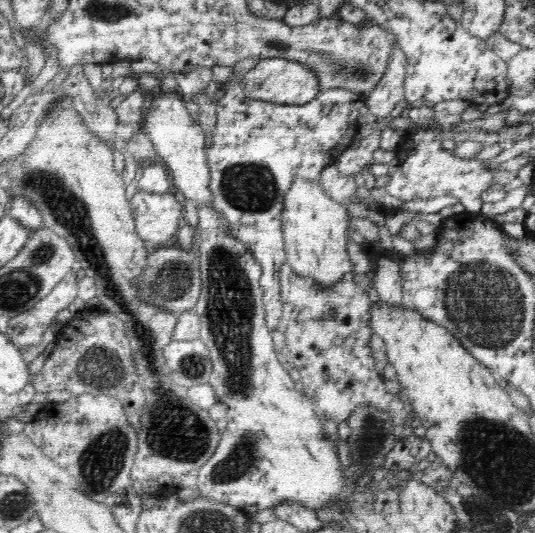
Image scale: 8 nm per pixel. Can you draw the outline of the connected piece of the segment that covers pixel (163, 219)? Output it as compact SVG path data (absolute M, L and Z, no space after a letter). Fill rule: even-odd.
M132 187L129 204L135 230L149 247L166 247L184 233L183 210L187 206L174 191L150 193Z

